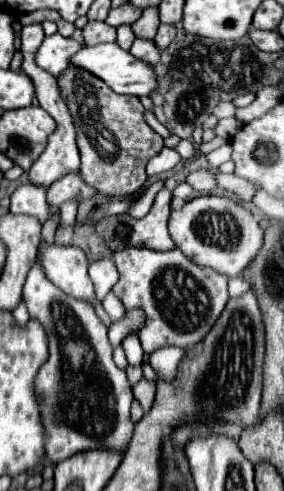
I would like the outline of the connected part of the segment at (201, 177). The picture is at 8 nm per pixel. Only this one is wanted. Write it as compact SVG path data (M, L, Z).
M200 169L200 171L194 171L186 177L186 183L190 183L200 195L214 195L214 193L222 193L224 189L218 187L218 181L216 181L216 171L210 171L210 169Z

